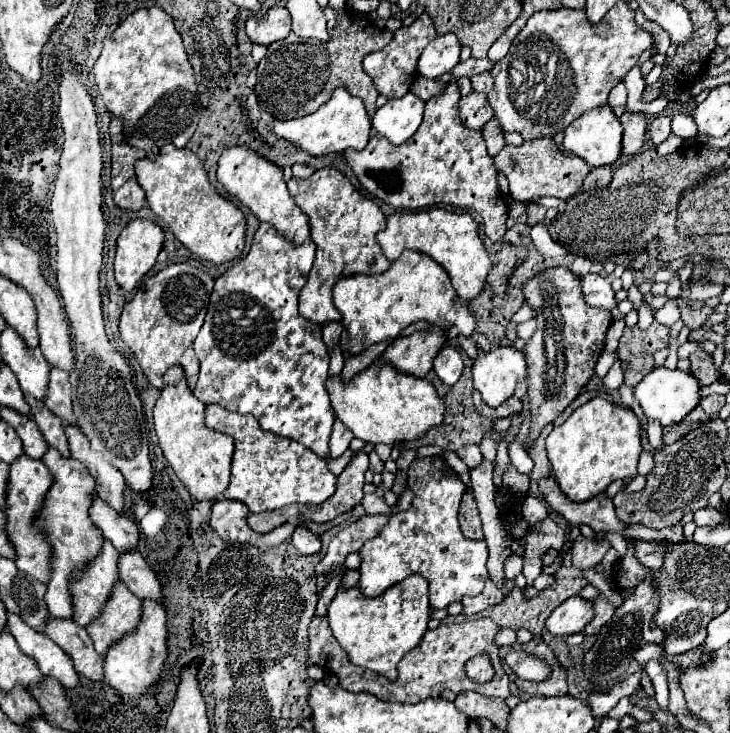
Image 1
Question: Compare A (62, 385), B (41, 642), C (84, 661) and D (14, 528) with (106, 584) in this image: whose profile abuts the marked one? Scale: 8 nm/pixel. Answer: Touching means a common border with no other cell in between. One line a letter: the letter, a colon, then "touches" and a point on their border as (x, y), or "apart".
A: apart
B: apart
C: touches (78, 624)
D: apart

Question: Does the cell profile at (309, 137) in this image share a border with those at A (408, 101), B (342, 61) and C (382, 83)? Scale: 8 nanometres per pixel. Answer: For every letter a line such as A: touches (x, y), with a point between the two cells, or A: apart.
A: touches (371, 126)
B: touches (327, 101)
C: apart

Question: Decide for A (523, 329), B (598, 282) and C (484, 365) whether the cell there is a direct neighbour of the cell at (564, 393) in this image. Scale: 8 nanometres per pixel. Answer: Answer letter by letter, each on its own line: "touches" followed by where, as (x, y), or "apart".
A: touches (535, 328)
B: touches (586, 301)
C: touches (525, 364)

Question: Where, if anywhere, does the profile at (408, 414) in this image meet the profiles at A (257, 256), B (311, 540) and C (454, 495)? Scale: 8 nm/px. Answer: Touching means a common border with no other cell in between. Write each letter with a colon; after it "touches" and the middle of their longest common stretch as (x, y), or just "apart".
A: touches (329, 397)
B: apart
C: apart

